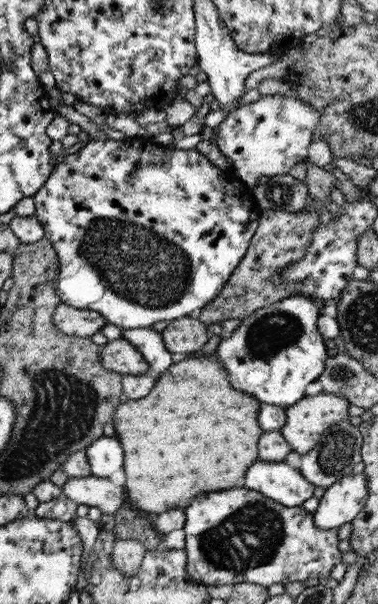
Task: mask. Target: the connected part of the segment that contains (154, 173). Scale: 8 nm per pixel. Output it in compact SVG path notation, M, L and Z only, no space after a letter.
M60 104L58 108L67 119L80 128L89 132L87 144L78 152L68 154L56 164L54 172L49 176L45 186L32 196L35 202L35 216L40 220L45 237L50 240L58 257L58 276L56 276L56 292L61 302L82 310L95 310L101 312L110 324L120 328L148 328L156 322L173 321L184 316L196 315L206 304L210 304L220 290L224 288L238 263L251 244L252 238L258 228L262 208L256 202L252 188L243 182L234 170L224 170L216 167L210 160L202 155L196 147L190 150L176 150L168 143L156 143L152 138L144 136L125 137L121 140L110 139L90 118L76 111L72 106Z

